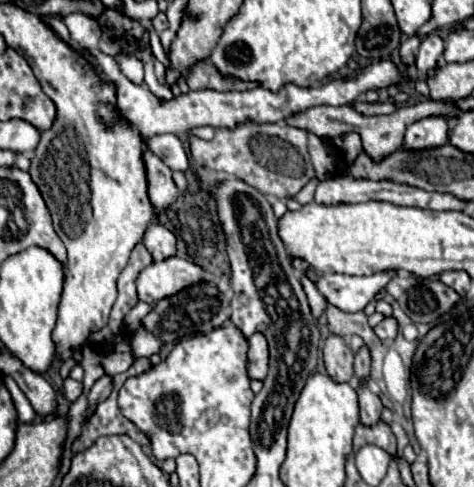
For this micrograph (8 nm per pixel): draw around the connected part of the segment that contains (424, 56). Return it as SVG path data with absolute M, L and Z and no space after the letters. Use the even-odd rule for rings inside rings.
M431 33L427 35L423 41L421 41L421 47L419 47L419 53L415 57L415 63L417 63L417 69L421 73L429 73L437 67L439 59L443 55L443 39L437 35L437 33Z

